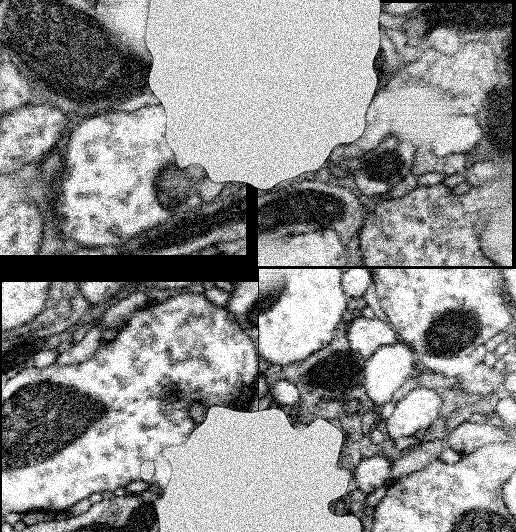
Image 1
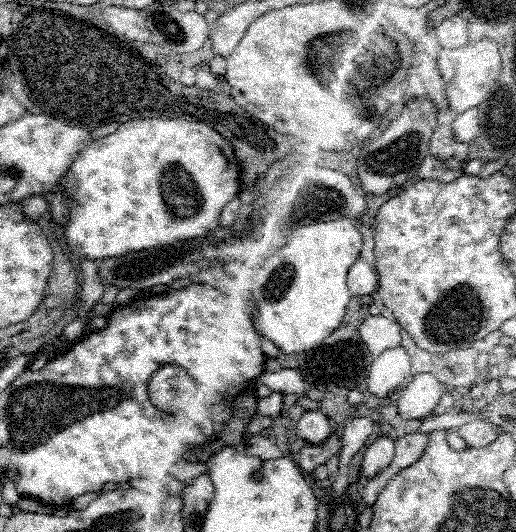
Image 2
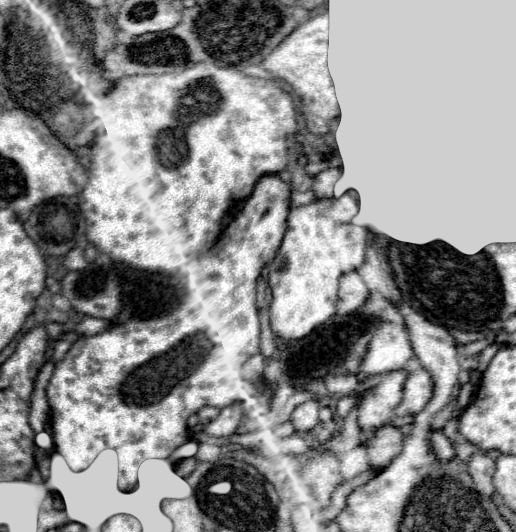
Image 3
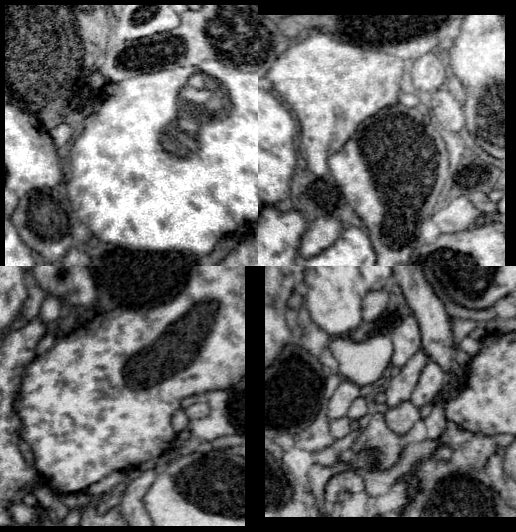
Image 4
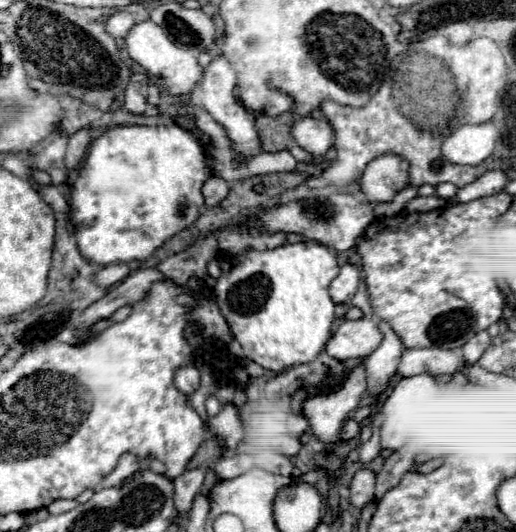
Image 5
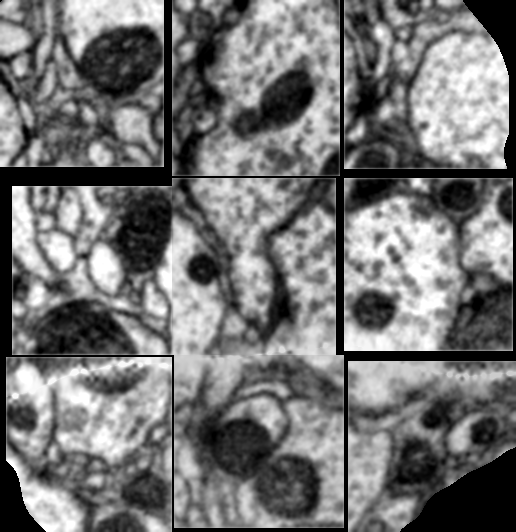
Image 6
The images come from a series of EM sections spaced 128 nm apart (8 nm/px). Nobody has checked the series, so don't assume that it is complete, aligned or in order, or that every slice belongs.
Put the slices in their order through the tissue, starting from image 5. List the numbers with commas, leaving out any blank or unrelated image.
5, 1, 2, 6, 3, 4

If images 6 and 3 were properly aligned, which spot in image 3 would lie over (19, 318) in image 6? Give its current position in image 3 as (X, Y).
(494, 356)

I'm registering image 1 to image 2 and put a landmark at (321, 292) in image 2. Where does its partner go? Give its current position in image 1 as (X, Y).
(318, 301)

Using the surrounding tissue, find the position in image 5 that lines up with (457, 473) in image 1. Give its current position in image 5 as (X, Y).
(452, 469)

